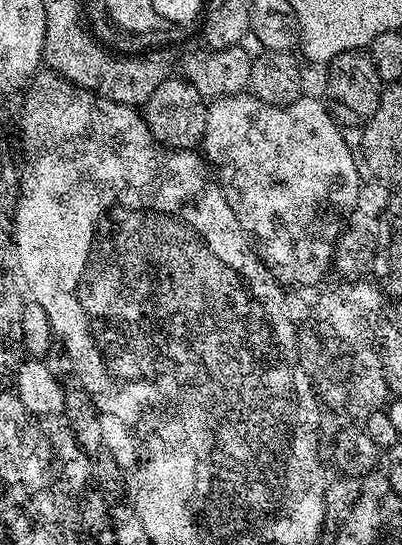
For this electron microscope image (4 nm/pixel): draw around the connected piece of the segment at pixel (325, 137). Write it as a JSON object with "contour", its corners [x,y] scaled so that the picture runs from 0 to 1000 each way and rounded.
{"contour":[[[614,167],[567,174],[565,178],[535,178],[512,194],[517,226],[507,233],[507,255],[498,273],[510,294],[527,305],[530,316],[542,327],[542,339],[557,350],[557,365],[567,365],[567,380],[597,402],[597,417],[619,431],[624,444],[642,461],[647,473],[662,486],[662,494],[694,519],[711,527],[739,523],[781,521],[799,517],[799,508],[823,499],[831,483],[831,455],[841,444],[843,431],[851,429],[856,415],[863,411],[861,396],[881,383],[881,374],[891,369],[891,347],[896,334],[886,317],[886,294],[878,292],[878,277],[866,273],[853,244],[853,231],[843,229],[823,211],[808,183],[769,174],[739,178],[726,189],[714,193],[679,193],[657,189],[629,171]]]}

